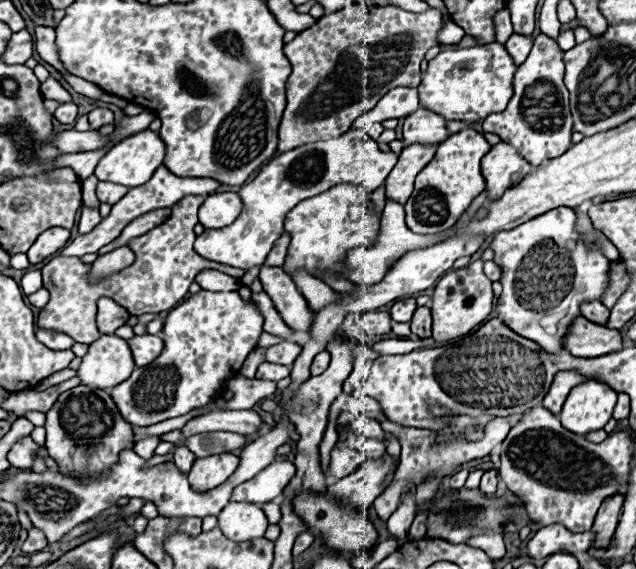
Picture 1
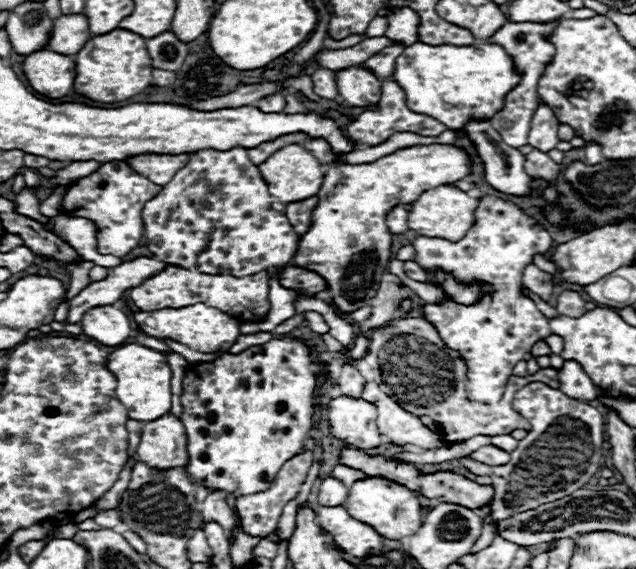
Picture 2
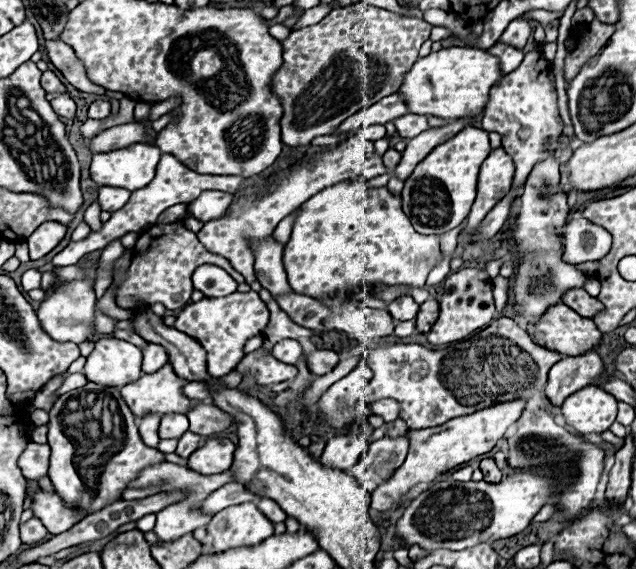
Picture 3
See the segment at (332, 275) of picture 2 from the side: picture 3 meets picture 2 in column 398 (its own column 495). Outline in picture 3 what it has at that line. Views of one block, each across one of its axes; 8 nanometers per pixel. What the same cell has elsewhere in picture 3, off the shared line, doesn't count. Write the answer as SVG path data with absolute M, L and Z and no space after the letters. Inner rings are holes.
M504 148L490 152L490 156L484 160L484 164L480 168L478 196L468 214L464 232L476 228L476 224L480 224L480 220L484 220L484 216L512 190L514 170L516 170L514 162L504 152Z

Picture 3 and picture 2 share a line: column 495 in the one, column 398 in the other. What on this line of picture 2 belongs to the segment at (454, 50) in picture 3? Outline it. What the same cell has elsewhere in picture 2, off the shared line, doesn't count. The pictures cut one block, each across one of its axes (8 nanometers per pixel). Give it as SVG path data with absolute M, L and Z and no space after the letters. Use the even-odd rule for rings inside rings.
M416 42L406 46L396 58L392 80L404 90L406 106L412 112L426 114L458 130L470 116L492 118L494 112L504 106L504 96L514 88L520 76L512 68L512 58L498 44L430 46Z

